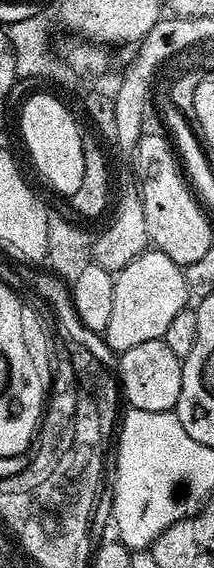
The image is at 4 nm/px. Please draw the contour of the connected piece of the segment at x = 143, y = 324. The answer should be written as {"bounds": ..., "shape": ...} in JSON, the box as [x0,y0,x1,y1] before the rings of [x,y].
{"bounds":[104,250,188,354],"shape":[[[157,250],[141,252],[135,260],[128,262],[128,266],[124,266],[115,275],[114,285],[116,286],[116,298],[112,298],[112,318],[108,318],[104,339],[115,354],[132,350],[132,346],[140,346],[140,342],[163,339],[168,326],[172,323],[172,318],[176,318],[176,314],[180,314],[180,310],[188,304],[186,273],[183,265],[172,262],[168,254]]]}

